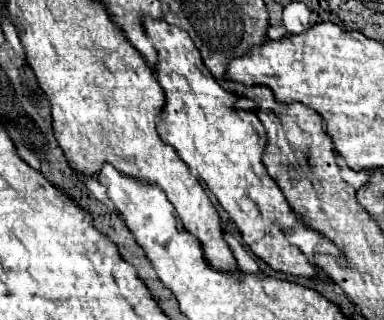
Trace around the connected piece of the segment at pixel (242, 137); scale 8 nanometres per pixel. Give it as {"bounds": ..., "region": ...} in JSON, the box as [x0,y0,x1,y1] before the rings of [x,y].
{"bounds":[142,18,318,278],"region":[[[142,18],[142,22],[144,22],[144,32],[152,38],[152,44],[158,52],[158,60],[152,70],[156,72],[158,82],[166,94],[166,102],[164,102],[162,112],[156,122],[162,142],[172,146],[176,150],[176,154],[180,156],[180,160],[192,172],[198,172],[198,176],[206,182],[210,192],[218,198],[220,206],[236,222],[246,246],[258,258],[262,258],[276,272],[284,272],[290,276],[302,276],[302,278],[316,278],[318,270],[316,270],[314,262],[308,256],[304,256],[300,252],[300,248],[296,248],[294,244],[288,242],[288,234],[292,232],[294,224],[298,224],[298,216],[294,214],[294,210],[286,202],[282,190],[270,178],[270,174],[266,172],[266,168],[262,164],[262,154],[266,148],[266,130],[260,124],[258,116],[254,112],[240,112],[240,110],[232,108],[232,104],[236,102],[236,96],[232,92],[224,90],[214,80],[214,76],[202,64],[200,52],[194,46],[188,32],[184,32],[178,26],[170,26],[164,20],[156,20],[156,18]]]}

